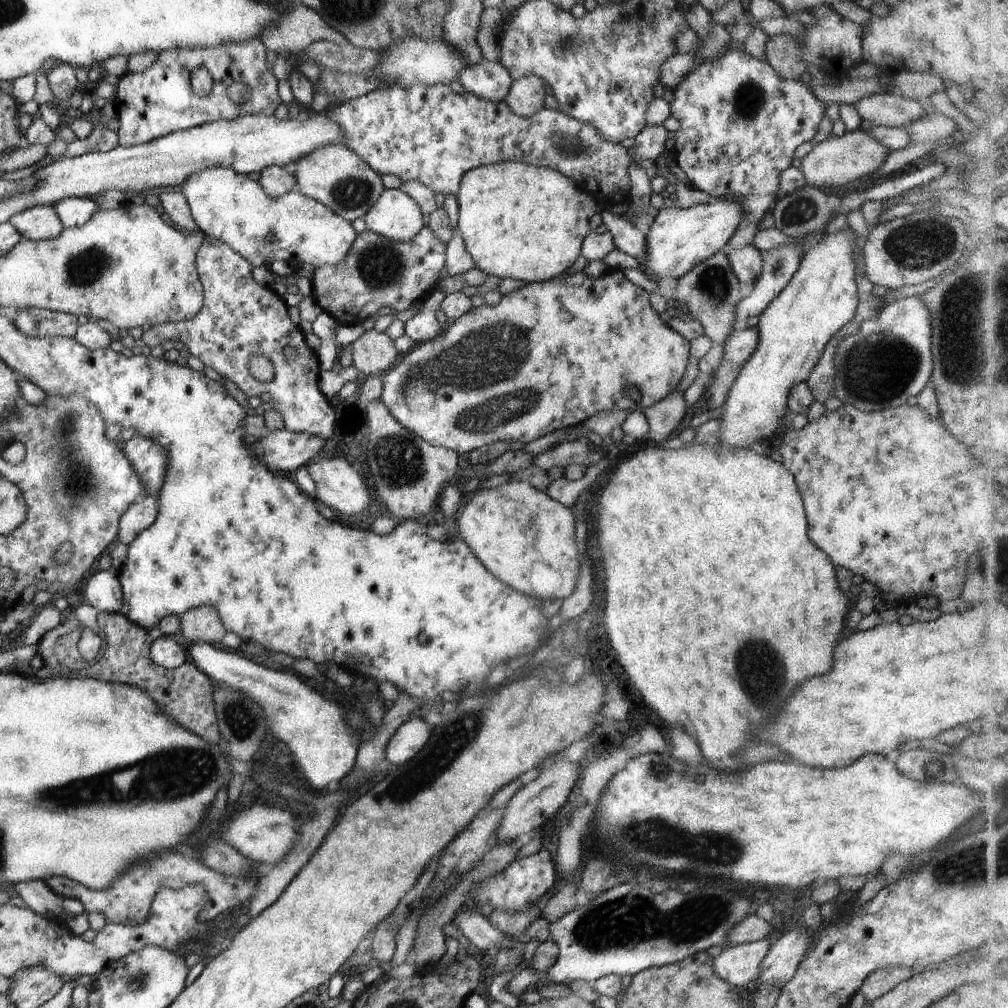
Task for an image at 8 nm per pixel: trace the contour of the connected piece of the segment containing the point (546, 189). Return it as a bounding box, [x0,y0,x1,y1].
[456,163,604,283]

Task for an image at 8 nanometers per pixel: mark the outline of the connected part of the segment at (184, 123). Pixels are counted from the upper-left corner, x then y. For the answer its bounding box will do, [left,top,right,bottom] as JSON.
[113,38,282,147]

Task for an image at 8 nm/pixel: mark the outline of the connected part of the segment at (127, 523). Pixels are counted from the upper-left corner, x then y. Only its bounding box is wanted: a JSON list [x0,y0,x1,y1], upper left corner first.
[117,496,157,545]

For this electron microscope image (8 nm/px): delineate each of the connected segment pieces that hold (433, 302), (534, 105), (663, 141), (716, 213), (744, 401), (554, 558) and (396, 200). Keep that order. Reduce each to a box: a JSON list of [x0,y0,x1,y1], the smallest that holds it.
[[405,290,445,345],[504,75,549,117],[627,125,672,160],[639,198,743,281],[714,232,856,449],[458,481,580,601],[363,189,424,241]]

